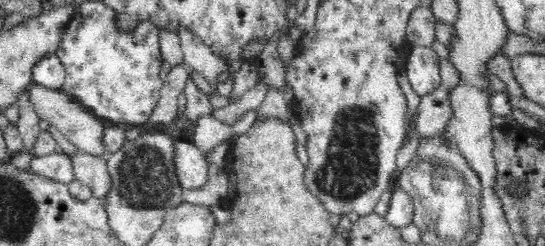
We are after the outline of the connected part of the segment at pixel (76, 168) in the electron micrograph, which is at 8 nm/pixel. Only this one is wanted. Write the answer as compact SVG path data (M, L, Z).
M73 150L66 157L74 180L91 187L93 196L103 199L110 183L105 156Z

